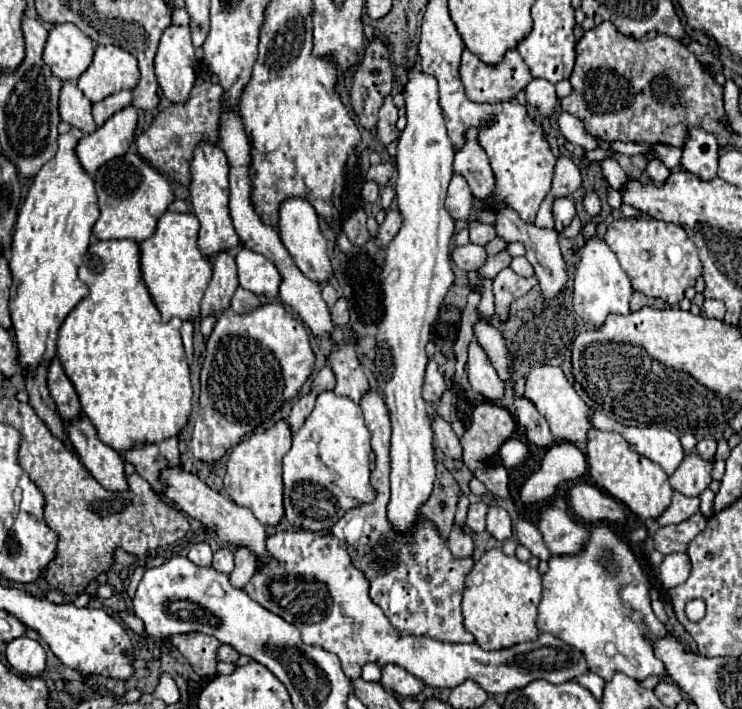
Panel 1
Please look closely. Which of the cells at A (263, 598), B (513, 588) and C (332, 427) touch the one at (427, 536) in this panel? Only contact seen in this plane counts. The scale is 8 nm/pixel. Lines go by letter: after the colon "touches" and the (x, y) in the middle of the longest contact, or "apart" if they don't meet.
A: touches (378, 605)
B: touches (461, 603)
C: touches (359, 505)

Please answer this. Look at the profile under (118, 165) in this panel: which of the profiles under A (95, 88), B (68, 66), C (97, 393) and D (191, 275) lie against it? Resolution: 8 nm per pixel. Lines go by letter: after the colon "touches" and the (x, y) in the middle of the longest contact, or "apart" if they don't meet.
A: apart
B: apart
C: touches (120, 239)
D: touches (155, 226)

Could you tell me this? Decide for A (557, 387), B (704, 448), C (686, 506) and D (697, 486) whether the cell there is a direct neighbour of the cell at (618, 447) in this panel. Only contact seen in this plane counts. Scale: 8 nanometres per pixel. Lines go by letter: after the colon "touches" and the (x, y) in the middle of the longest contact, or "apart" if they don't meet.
A: touches (587, 436)
B: apart
C: touches (667, 507)
D: touches (670, 484)

